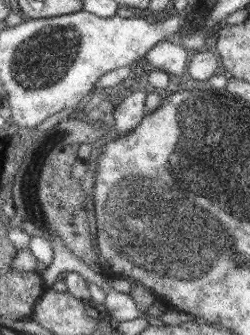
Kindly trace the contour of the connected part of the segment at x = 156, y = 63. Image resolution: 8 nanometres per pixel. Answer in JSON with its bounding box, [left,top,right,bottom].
[142,40,190,78]

